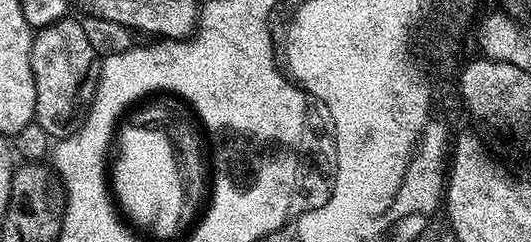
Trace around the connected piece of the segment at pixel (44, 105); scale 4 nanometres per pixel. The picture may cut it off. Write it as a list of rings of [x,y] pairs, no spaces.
[[[68,16],[44,30],[34,31],[31,40],[31,67],[35,81],[35,121],[45,128],[53,140],[76,134],[87,119],[91,101],[95,99],[95,84],[99,80],[100,63],[93,44],[85,36],[82,21]]]

